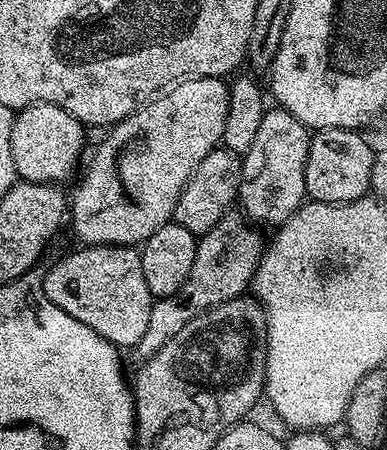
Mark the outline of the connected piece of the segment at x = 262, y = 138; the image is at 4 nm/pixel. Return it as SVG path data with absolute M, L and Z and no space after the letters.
M279 108L265 109L262 124L258 128L258 132L254 132L254 144L250 144L248 151L242 155L240 164L238 206L241 206L249 214L247 217L253 223L265 222L266 225L272 226L271 228L279 227L293 212L304 205L306 201L304 177L306 176L309 137L309 127L302 125L294 116L290 116L290 112Z

